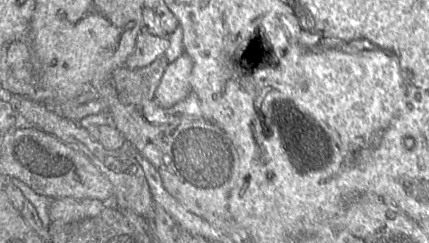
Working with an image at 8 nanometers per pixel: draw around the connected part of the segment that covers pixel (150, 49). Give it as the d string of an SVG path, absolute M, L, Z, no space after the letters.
M140 32L137 36L135 49L124 66L128 69L146 67L165 54L168 44L168 37L166 36L158 37Z

